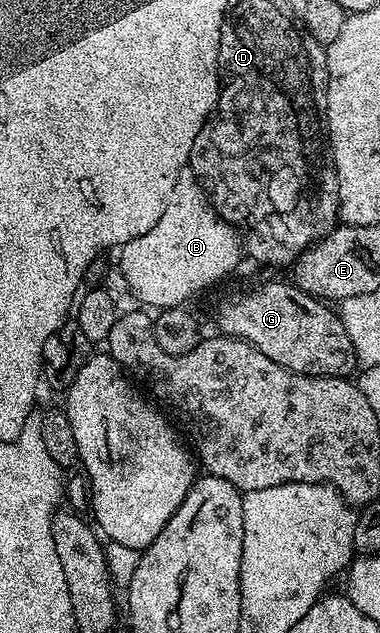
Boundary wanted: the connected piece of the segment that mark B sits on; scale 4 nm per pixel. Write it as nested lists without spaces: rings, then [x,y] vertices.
[[[183,171],[177,178],[177,186],[173,186],[173,194],[165,206],[165,214],[157,221],[157,226],[149,230],[149,234],[141,234],[141,238],[133,238],[118,249],[119,268],[123,271],[123,280],[127,288],[148,309],[162,310],[186,305],[190,296],[198,294],[202,288],[223,280],[239,264],[241,257],[241,240],[231,225],[215,213],[207,193],[203,191],[198,180],[190,171]]]

